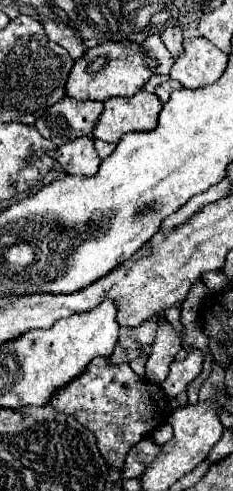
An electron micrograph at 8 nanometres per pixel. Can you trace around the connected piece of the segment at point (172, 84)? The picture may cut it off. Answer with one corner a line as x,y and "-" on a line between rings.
167,80
167,82
163,82
163,84
159,84
159,86
155,88
155,94
159,96
161,102
167,102
167,100
169,100
169,94
171,94
173,90
179,90
179,88
181,88
181,86
179,86
177,80

